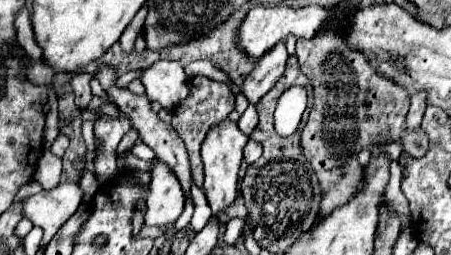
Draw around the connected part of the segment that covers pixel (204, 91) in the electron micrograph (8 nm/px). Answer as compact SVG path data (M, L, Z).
M205 77L189 79L189 97L183 99L173 109L171 125L173 125L173 129L181 135L181 139L187 145L189 159L191 159L191 169L193 169L193 183L197 187L203 187L203 171L201 171L201 155L199 155L201 143L203 143L209 127L213 123L223 121L233 109L235 109L235 95L231 93L231 89L225 83L219 83L219 81L213 81L213 79L205 79Z

